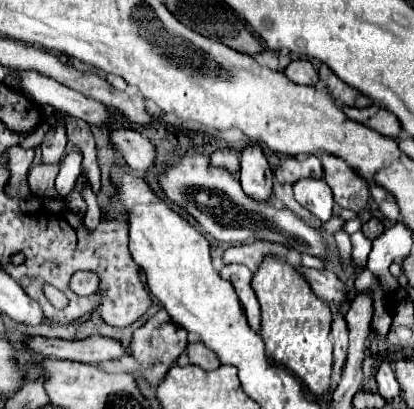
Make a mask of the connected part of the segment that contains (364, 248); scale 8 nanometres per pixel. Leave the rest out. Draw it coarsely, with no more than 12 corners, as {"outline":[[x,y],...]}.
{"outline":[[361,231],[351,235],[353,265],[367,265],[371,241]]}

